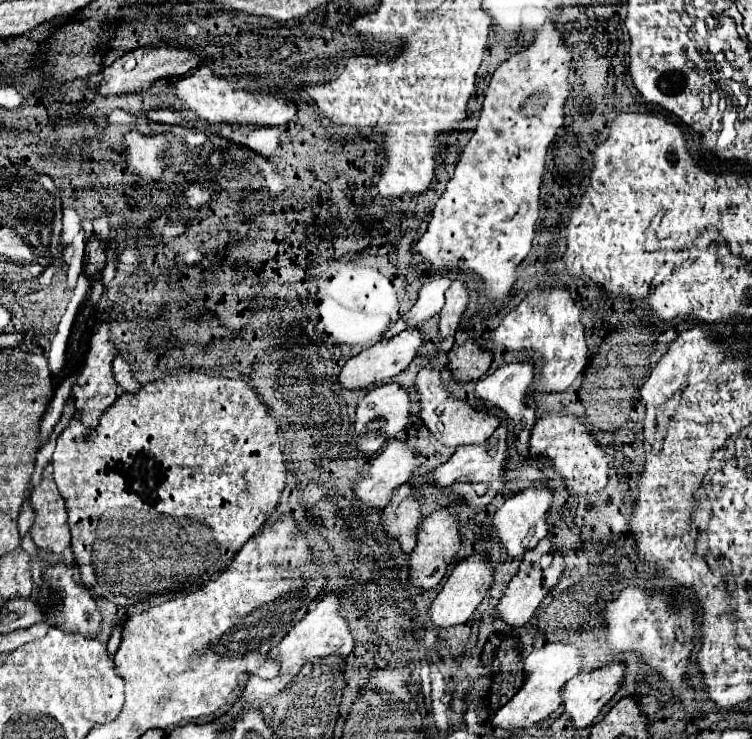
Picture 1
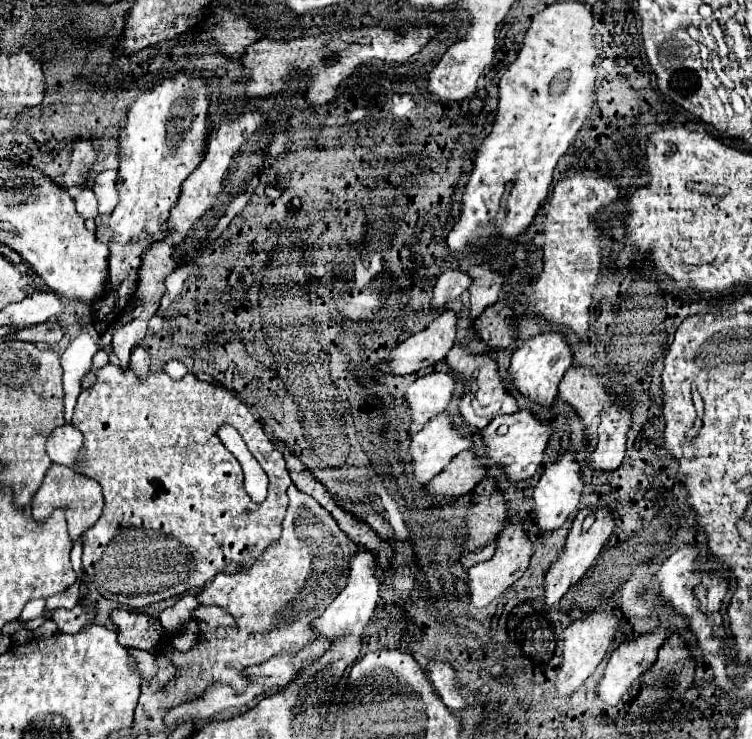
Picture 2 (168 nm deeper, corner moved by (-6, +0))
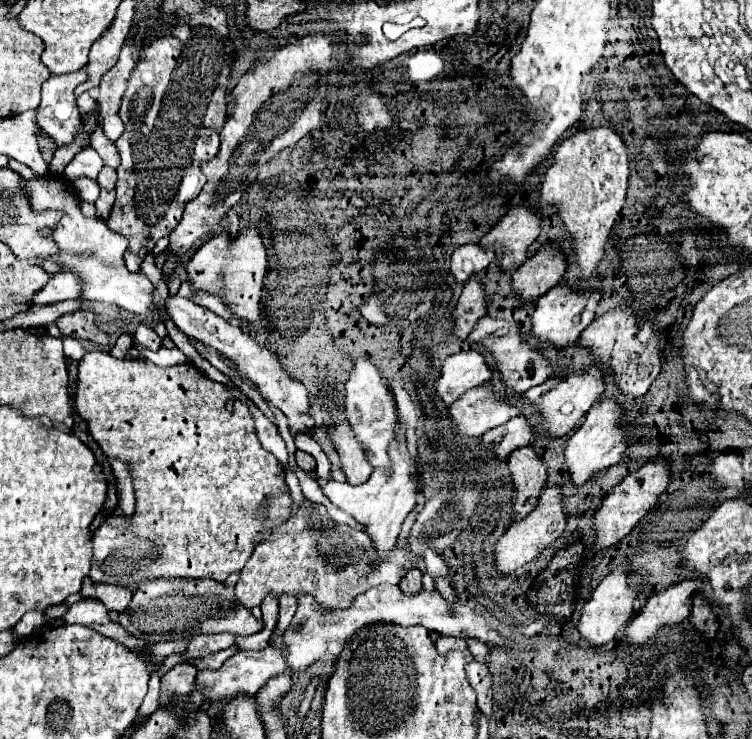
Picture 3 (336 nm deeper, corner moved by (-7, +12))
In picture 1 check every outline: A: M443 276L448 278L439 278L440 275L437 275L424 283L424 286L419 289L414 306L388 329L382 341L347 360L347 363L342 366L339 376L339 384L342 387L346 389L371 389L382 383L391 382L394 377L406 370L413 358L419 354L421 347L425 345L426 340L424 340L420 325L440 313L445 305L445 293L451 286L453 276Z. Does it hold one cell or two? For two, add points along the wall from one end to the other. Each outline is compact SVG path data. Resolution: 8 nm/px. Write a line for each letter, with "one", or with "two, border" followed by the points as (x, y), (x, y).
A: two, border (419, 327), (416, 325), (407, 327), (390, 338), (383, 340)

